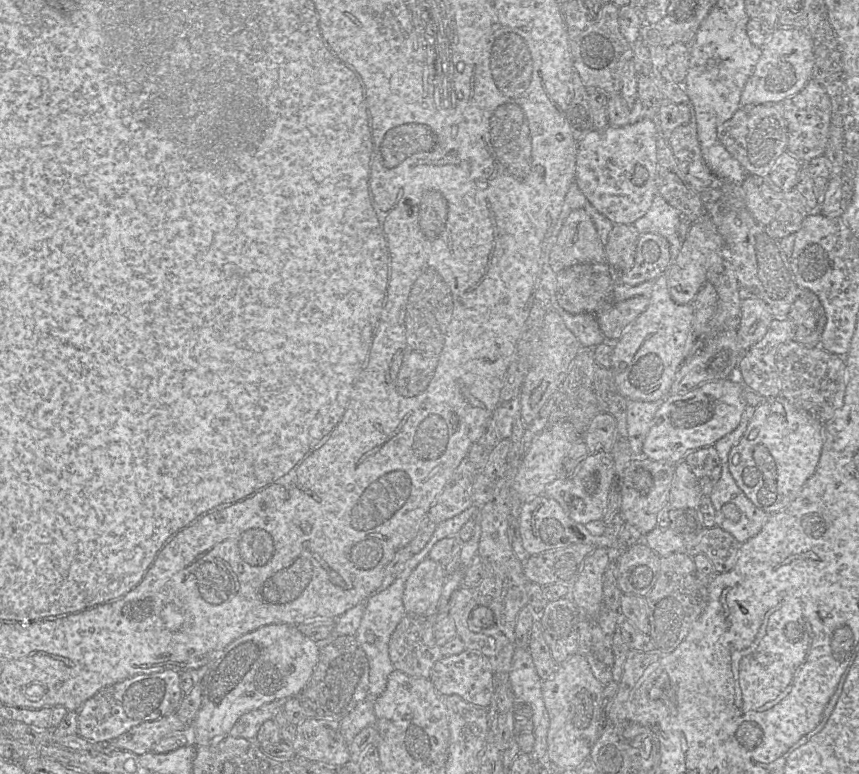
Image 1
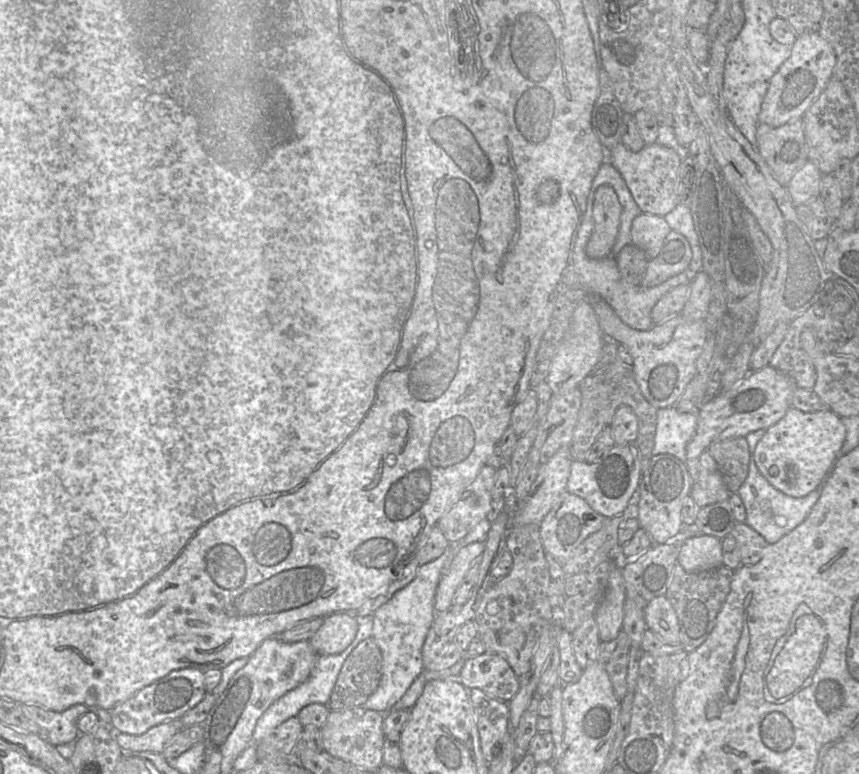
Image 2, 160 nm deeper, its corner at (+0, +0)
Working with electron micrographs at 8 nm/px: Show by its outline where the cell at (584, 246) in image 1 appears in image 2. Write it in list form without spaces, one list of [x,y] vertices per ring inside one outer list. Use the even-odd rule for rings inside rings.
[[[601,186],[592,194],[593,231],[585,253],[591,259],[610,256],[620,225],[621,205],[615,190]]]

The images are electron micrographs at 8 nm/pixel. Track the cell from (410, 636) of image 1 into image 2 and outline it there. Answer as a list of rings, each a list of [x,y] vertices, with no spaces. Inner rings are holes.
[[[430,628],[422,648],[422,659],[424,671],[440,671],[450,668],[455,663],[464,658],[464,651],[461,650],[453,641],[442,640],[433,629]]]

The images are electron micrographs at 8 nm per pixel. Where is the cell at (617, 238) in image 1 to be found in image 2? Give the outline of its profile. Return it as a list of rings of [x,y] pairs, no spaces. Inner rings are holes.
[[[641,213],[632,222],[630,244],[652,259],[659,254],[666,236],[671,231],[670,225],[662,216]]]

